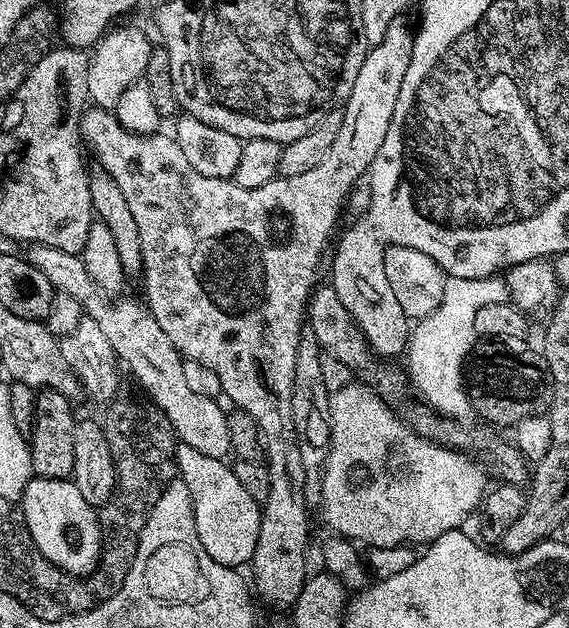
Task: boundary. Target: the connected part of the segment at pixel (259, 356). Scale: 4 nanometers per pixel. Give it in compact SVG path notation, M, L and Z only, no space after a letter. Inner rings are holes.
M400 18L389 22L389 30L385 32L385 38L381 38L381 42L368 47L365 62L361 62L361 71L357 74L357 79L353 81L353 90L342 105L341 130L337 130L337 138L333 138L333 146L329 146L325 158L321 158L321 162L317 162L317 166L313 166L313 170L305 170L305 174L276 178L276 180L265 186L245 190L245 186L237 186L234 179L205 178L205 174L197 174L197 170L193 170L193 166L189 166L181 146L170 135L140 134L125 130L125 126L121 126L121 122L115 117L114 111L94 106L88 107L79 123L79 134L86 151L88 153L95 152L96 158L99 159L96 160L98 167L104 168L109 174L109 178L113 178L113 182L117 182L121 194L125 194L125 202L129 202L129 211L132 212L133 219L137 222L137 231L141 233L141 254L143 255L141 281L143 280L143 288L147 291L145 303L147 309L153 314L153 318L157 318L157 326L161 326L161 330L165 330L169 342L173 342L173 346L180 356L188 360L201 362L201 366L209 366L209 370L213 370L213 374L217 374L217 378L221 378L222 395L224 397L228 396L235 403L234 407L238 411L249 414L249 418L253 418L253 422L259 428L261 452L265 457L265 463L269 470L269 494L261 504L263 509L261 534L257 534L257 550L251 559L249 571L251 571L252 577L250 576L250 579L253 581L254 595L258 599L260 596L271 608L284 608L284 610L287 610L294 606L309 575L307 560L303 557L307 552L307 512L309 512L309 505L305 496L304 463L301 462L300 447L297 444L297 435L294 433L292 413L294 362L297 360L299 341L305 332L307 301L310 299L313 287L317 282L315 281L315 271L320 271L322 254L328 251L329 248L327 239L331 235L333 235L332 237L336 235L335 223L339 220L343 203L346 202L351 187L362 176L364 179L365 173L370 169L373 158L377 154L377 150L381 150L381 142L385 142L385 134L389 131L389 122L393 122L393 110L397 106L397 94L401 94L401 82L405 82L405 70L409 70L409 58L413 50L413 32L412 29L407 29L405 21L406 19ZM278 208L287 215L287 220L291 223L291 237L284 244L274 244L271 241L271 228L267 225L271 220L271 212L277 211Z

